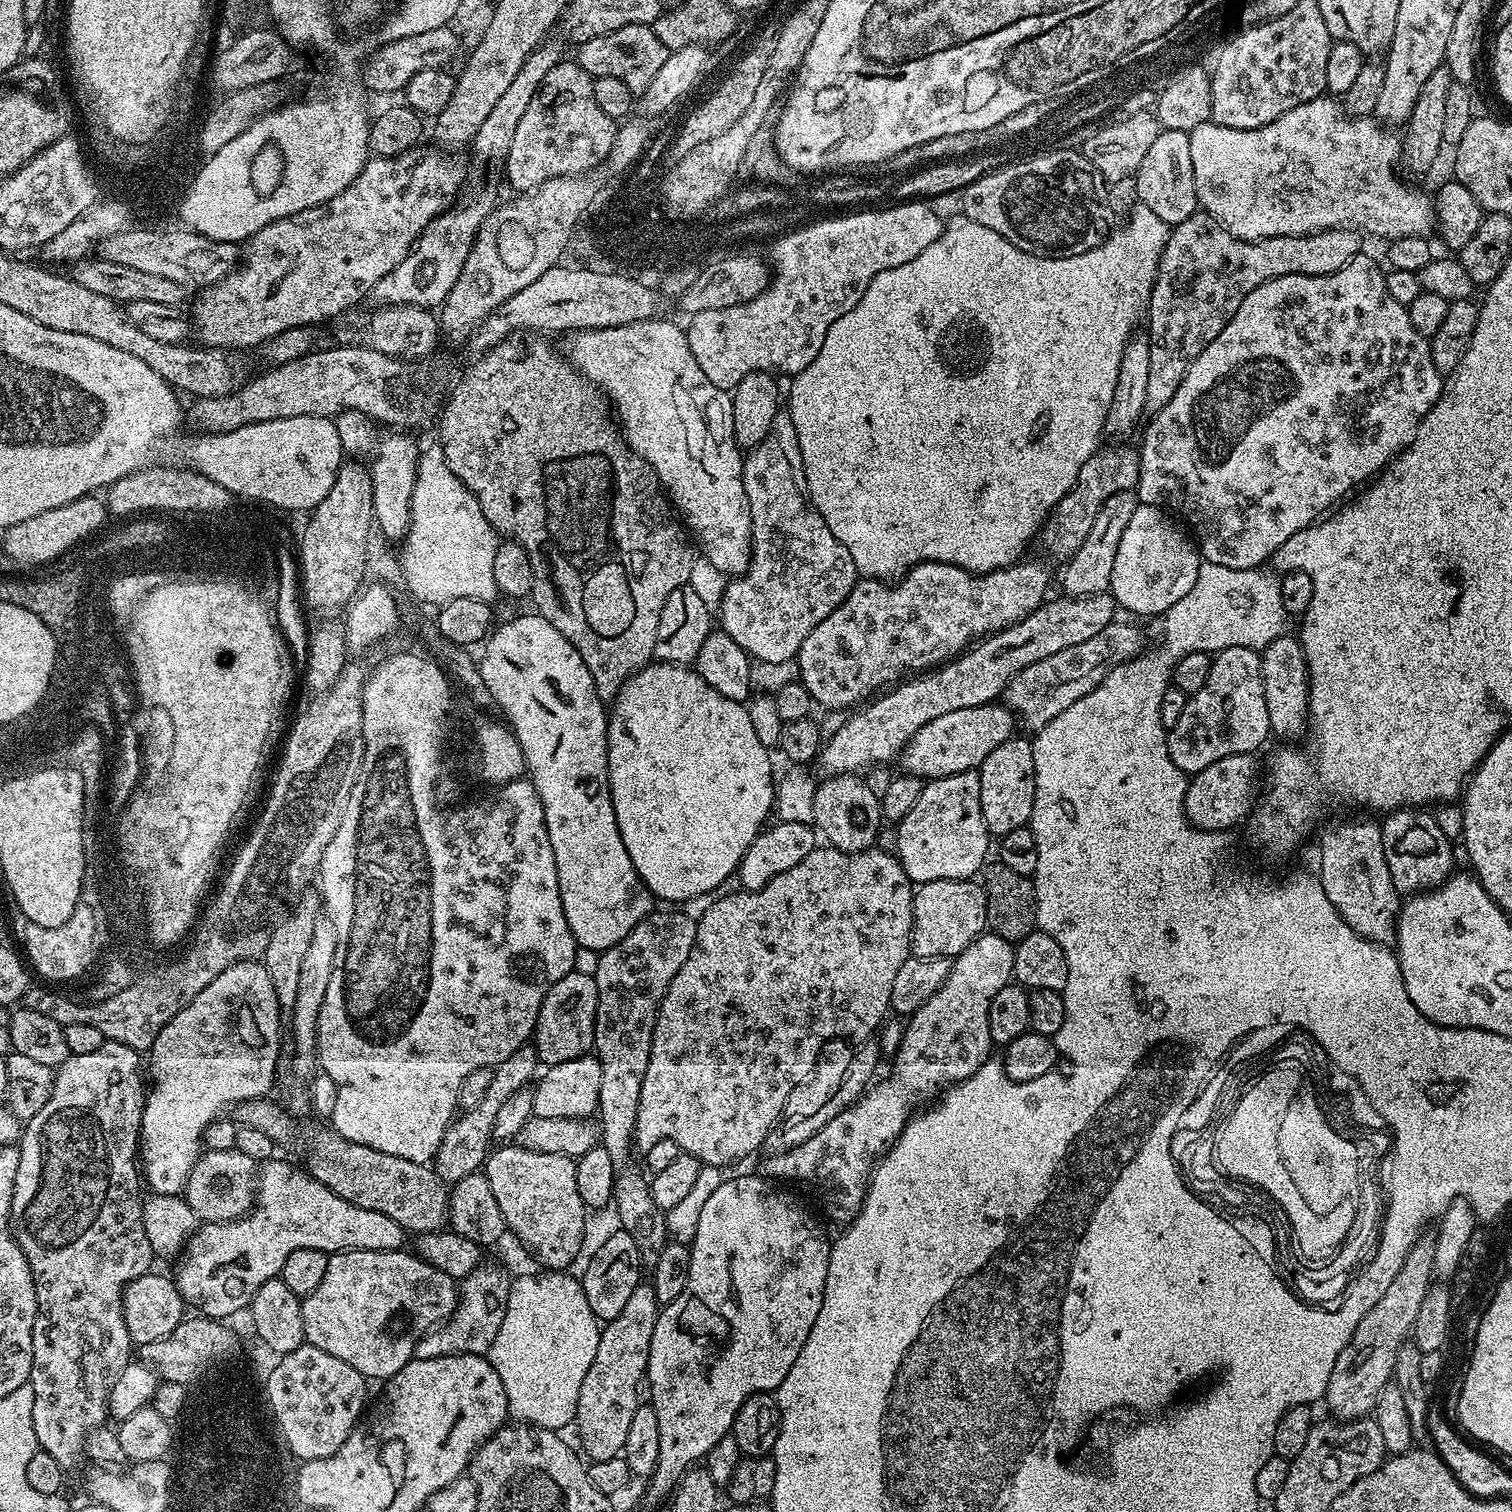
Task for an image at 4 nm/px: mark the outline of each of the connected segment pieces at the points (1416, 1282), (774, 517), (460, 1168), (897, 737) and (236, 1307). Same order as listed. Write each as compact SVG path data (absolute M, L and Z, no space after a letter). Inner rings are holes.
M1421 1234L1402 1262L1402 1270L1394 1274L1394 1282L1386 1286L1386 1294L1370 1306L1366 1318L1356 1322L1350 1342L1338 1354L1326 1393L1326 1405L1340 1422L1351 1422L1367 1417L1378 1402L1378 1394L1392 1380L1392 1371L1398 1350L1409 1339L1412 1324L1422 1310L1422 1298L1426 1298L1434 1284L1434 1254L1436 1237Z
M788 411L778 413L774 426L770 426L770 434L766 434L766 438L762 438L762 442L744 456L744 485L752 523L752 563L743 576L729 579L728 589L720 600L718 624L753 661L784 664L800 651L802 642L806 642L806 634L810 634L810 630L814 630L826 614L833 612L841 600L846 599L856 585L858 573L854 558L850 558L850 550L846 550L844 543L830 534L830 526L826 526L808 499L802 450Z
M531 1043L523 1044L518 1050L514 1050L514 1054L510 1054L510 1058L506 1058L506 1062L496 1065L490 1090L486 1090L483 1102L474 1108L461 1111L448 1125L446 1134L442 1138L442 1146L438 1146L434 1161L434 1171L445 1184L449 1186L457 1184L462 1178L483 1169L494 1144L492 1131L494 1121L498 1119L498 1110L502 1110L502 1102L506 1102L510 1094L529 1087L537 1079L536 1068L538 1069L538 1061L535 1047Z
M1107 591L1093 596L1073 597L1064 594L1061 597L1061 600L1045 599L1043 604L1039 604L1030 615L1022 618L1017 624L983 637L975 646L969 647L943 666L927 674L905 679L891 690L877 695L864 706L866 708L861 707L858 710L861 712L842 725L829 742L827 739L818 757L818 765L820 764L821 770L824 771L823 775L831 778L839 776L842 772L860 774L865 771L863 768L872 768L875 764L888 764L891 760L899 761L910 738L914 738L914 734L918 734L922 726L934 722L934 718L942 718L942 714L950 714L950 710L993 703L997 698L1003 697L1005 686L1012 681L1012 677L1026 670L1026 666L1034 666L1034 662L1042 662L1042 658L1050 658L1050 654L1058 654L1058 650L1067 650L1069 646L1078 646L1078 642L1086 642L1086 638L1094 638L1098 630L1113 623L1115 616L1112 615L1118 612L1116 601Z
M273 1158L259 1169L259 1184L256 1188L256 1202L251 1212L242 1220L232 1220L228 1224L201 1223L193 1232L186 1245L188 1261L184 1268L174 1273L176 1288L189 1309L199 1315L209 1316L211 1320L227 1321L227 1316L249 1307L266 1282L279 1277L282 1266L294 1250L322 1250L326 1253L353 1252L354 1250L378 1250L379 1252L398 1252L405 1247L406 1233L394 1218L378 1214L378 1210L362 1210L338 1194L334 1194L322 1182L308 1175L303 1167L295 1168L284 1160Z

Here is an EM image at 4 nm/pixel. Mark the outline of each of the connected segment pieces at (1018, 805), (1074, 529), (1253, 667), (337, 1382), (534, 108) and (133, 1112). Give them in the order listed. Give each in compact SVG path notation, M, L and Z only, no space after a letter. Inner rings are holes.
M1020 734L1002 742L998 750L986 754L979 766L980 774L980 805L982 818L986 822L989 833L993 837L1002 838L1010 834L1010 830L1025 827L1031 821L1034 810L1034 750L1032 740L1023 740Z
M1101 447L1082 466L1082 470L1078 470L1078 478L1072 491L1067 492L1053 508L1052 515L1048 517L1042 530L1045 546L1052 548L1056 556L1062 556L1062 558L1074 556L1086 540L1087 534L1090 533L1090 526L1093 525L1098 510L1102 509L1102 504L1114 494L1133 491L1139 480L1140 453L1135 447Z
M1230 646L1212 656L1210 674L1202 690L1188 696L1178 722L1166 732L1166 747L1178 770L1195 774L1218 762L1218 758L1247 756L1270 736L1260 657L1257 649L1246 646Z
M307 1342L298 1350L283 1353L277 1360L280 1361L267 1369L272 1377L267 1394L272 1396L269 1404L272 1411L271 1422L279 1433L283 1447L289 1453L292 1451L300 1462L330 1458L361 1423L360 1415L363 1414L364 1403L368 1400L369 1381L358 1374L354 1366L342 1362L342 1358L334 1358L334 1354L326 1354L326 1350L318 1350L318 1346Z
M561 62L542 78L526 114L518 121L514 142L502 169L517 193L529 193L550 179L578 176L599 168L614 146L617 121L602 114L594 102L594 77L577 62ZM567 141L567 144L564 143Z
M105 1040L98 1050L90 1054L69 1055L68 1060L60 1065L56 1072L54 1090L50 1094L50 1102L34 1114L22 1128L18 1141L20 1157L18 1158L18 1174L14 1178L14 1194L12 1195L12 1237L22 1250L26 1262L30 1266L30 1274L36 1291L36 1317L34 1318L34 1350L32 1351L32 1369L28 1375L34 1394L34 1434L39 1451L50 1454L60 1465L76 1464L86 1452L90 1433L101 1427L109 1419L108 1403L110 1392L114 1390L114 1382L118 1382L118 1374L133 1359L134 1345L130 1338L130 1330L126 1330L124 1317L124 1290L131 1280L144 1276L153 1267L154 1253L150 1246L150 1238L146 1238L144 1229L144 1205L140 1196L142 1176L138 1171L138 1141L140 1139L140 1123L142 1110L146 1103L146 1080L140 1077L142 1072L142 1056L137 1049L122 1046L122 1042Z

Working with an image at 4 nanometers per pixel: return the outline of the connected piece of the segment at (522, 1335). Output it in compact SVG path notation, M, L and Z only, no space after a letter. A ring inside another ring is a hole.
M548 1270L545 1276L516 1276L510 1286L510 1298L506 1302L506 1318L502 1318L502 1330L494 1338L494 1346L486 1353L486 1359L498 1370L502 1378L502 1390L506 1390L508 1414L513 1421L537 1424L539 1428L564 1430L576 1419L578 1390L594 1354L598 1354L601 1321L597 1320L590 1302L586 1302L584 1285L564 1270Z

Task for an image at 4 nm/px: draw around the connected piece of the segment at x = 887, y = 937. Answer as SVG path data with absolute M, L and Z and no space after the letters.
M817 846L813 852L806 854L806 858L802 858L802 862L798 862L798 866L786 870L786 874L778 874L778 878L766 882L762 890L729 891L696 921L696 941L690 950L690 958L682 962L682 970L674 974L666 994L660 999L660 1014L656 1017L650 1046L650 1062L646 1062L642 1094L638 1098L638 1118L632 1131L637 1153L648 1152L650 1146L669 1140L678 1142L680 1151L689 1152L700 1160L701 1165L727 1170L731 1164L736 1164L763 1149L768 1131L784 1115L790 1090L794 1090L794 1086L798 1086L817 1071L816 1059L819 1058L824 1044L830 1043L835 1036L857 1036L857 1041L867 1041L871 1037L868 1035L885 1023L884 1015L889 1015L890 1012L890 990L894 987L898 966L902 966L902 962L906 962L912 952L914 885L906 870L902 870L895 855L891 851L879 852L878 849L879 847L873 846L867 852L843 852L831 846Z

